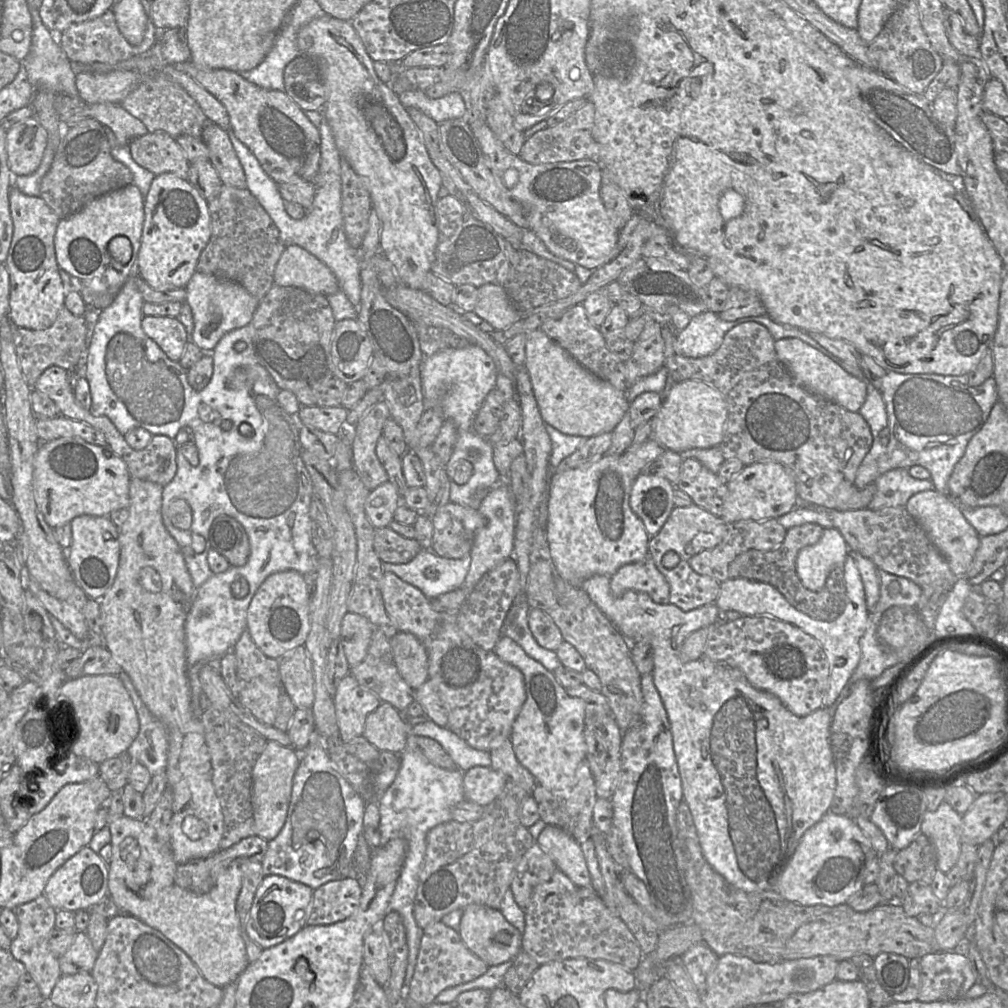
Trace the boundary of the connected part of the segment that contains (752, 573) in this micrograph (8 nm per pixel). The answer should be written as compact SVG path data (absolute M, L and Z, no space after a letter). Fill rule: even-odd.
M807 523L788 529L780 546L768 551L749 550L738 557L729 566L730 578L743 578L769 584L777 589L799 612L819 621L833 621L846 606L846 592L842 568L836 568L827 577L824 587L819 591L808 590L796 573L796 558L805 547L819 541L824 528L817 524Z

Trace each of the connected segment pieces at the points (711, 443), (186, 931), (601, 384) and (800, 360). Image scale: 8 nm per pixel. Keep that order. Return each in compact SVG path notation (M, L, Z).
M700 380L678 382L672 386L652 419L651 439L679 454L690 449L718 447L726 420L727 405L718 390Z
M122 815L109 820L106 828L111 833L108 897L121 913L160 931L191 958L209 983L223 989L235 982L250 964L236 909L243 882L240 866L247 861L232 862L207 893L197 894L176 885L175 873L180 864L170 846L157 839L145 820Z
M540 329L526 334L525 356L523 368L529 375L533 395L545 425L550 425L563 434L593 437L613 432L624 415L628 413L630 402L626 391L616 389L609 382L589 372Z
M783 338L775 341L778 360L790 374L793 382L808 392L835 403L851 412L858 412L867 396L866 384L854 377L831 358L797 338Z

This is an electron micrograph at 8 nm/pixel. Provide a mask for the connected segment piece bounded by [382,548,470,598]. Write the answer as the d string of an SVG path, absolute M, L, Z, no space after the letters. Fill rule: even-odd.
M421 548L407 563L382 562L384 571L415 586L428 598L437 598L458 588L464 582L469 566L469 555L459 559L449 559L424 548Z

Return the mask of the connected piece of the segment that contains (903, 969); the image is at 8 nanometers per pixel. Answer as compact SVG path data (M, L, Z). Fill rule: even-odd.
M880 953L874 957L877 980L890 994L901 993L909 981L909 959L895 953Z

